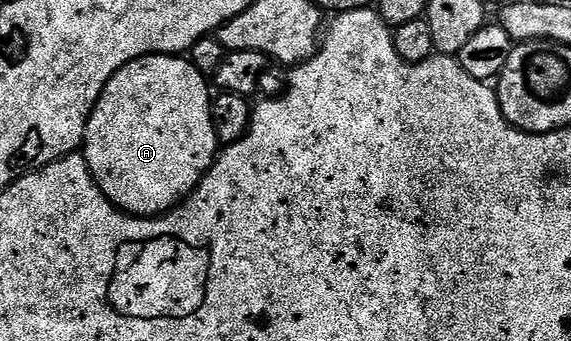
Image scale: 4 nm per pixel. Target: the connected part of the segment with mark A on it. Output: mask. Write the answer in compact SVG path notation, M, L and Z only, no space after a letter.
M148 55L123 65L107 81L85 130L83 154L99 189L128 215L152 217L185 202L219 154L206 76L180 55Z

